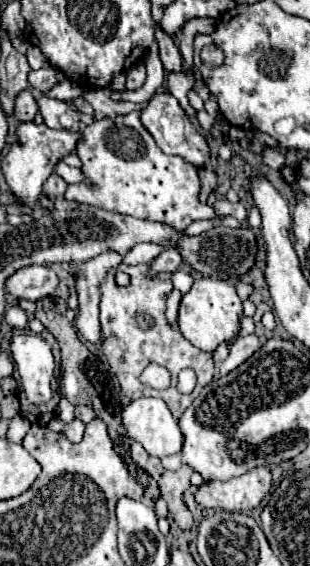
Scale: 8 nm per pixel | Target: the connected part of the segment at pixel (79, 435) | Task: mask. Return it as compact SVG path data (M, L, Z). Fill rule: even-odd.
M73 419L71 423L65 425L63 435L65 435L71 443L79 443L79 441L83 439L83 431L85 431L85 423L79 421L79 419Z

